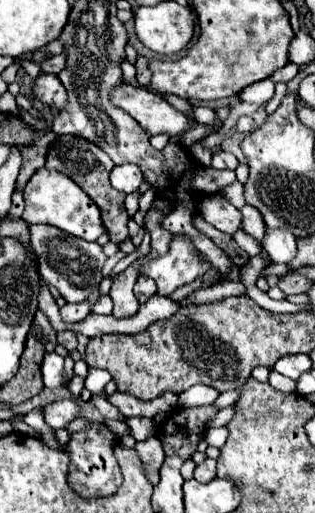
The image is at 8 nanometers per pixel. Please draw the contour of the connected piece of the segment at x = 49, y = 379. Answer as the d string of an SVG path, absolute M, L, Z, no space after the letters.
M55 352L45 354L43 364L41 364L41 372L43 372L43 384L45 384L45 388L65 388L63 356L59 356Z

